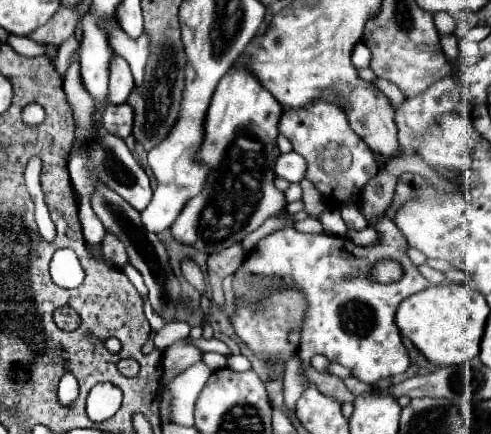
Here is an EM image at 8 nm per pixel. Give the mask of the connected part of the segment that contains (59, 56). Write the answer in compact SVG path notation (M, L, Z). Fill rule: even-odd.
M74 35L70 39L66 39L60 47L58 47L58 53L56 53L56 59L54 59L54 65L58 67L58 71L64 75L66 73L66 67L70 63L70 57L72 57L72 51L76 47L76 41L74 41Z

